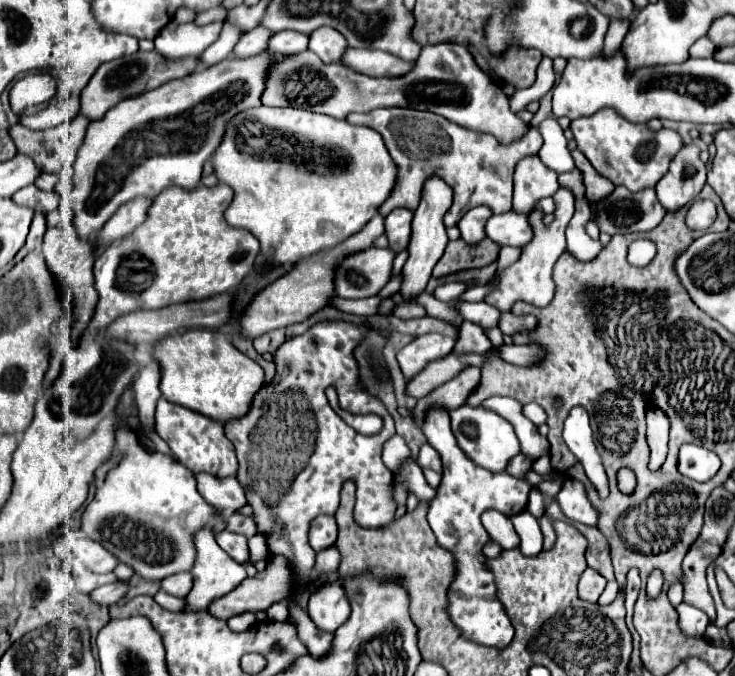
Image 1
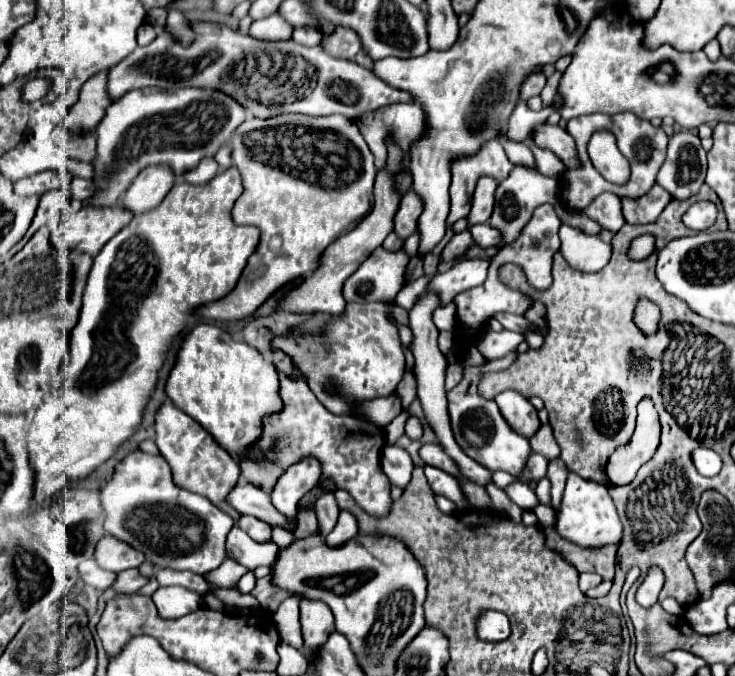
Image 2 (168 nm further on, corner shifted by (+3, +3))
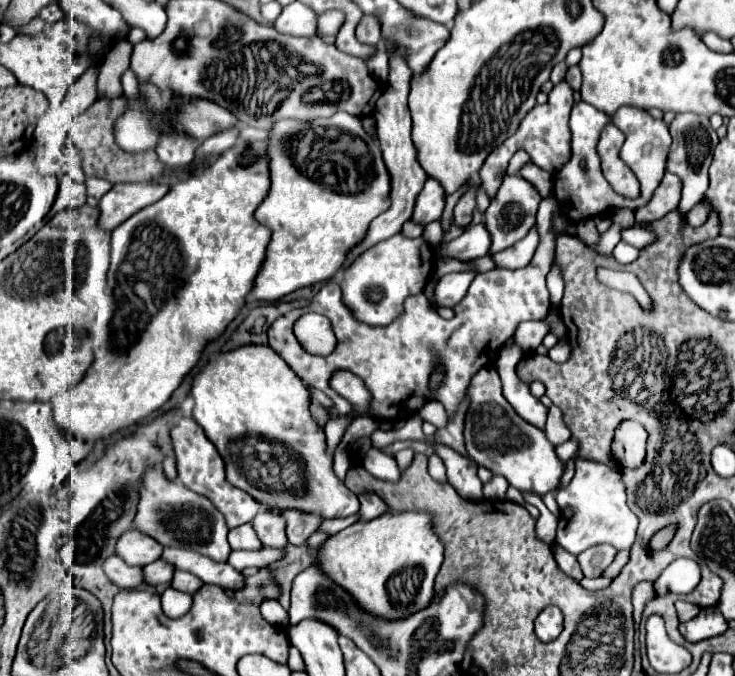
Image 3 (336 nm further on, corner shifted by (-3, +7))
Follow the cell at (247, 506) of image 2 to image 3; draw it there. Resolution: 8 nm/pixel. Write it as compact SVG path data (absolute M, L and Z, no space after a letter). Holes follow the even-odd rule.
M285 510L281 516L287 520L287 538L295 546L305 546L309 536L317 532L323 522L317 514L305 514L299 510Z

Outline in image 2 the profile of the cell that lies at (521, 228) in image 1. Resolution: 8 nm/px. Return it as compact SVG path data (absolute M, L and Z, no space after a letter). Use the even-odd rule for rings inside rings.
M489 222L475 224L469 228L469 232L473 234L475 244L481 248L493 248L493 246L497 246L497 242L501 242L501 232L497 228L493 228Z

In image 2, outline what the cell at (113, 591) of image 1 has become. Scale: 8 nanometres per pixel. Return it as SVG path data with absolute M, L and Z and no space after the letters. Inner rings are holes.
M133 568L133 570L123 570L117 574L117 580L113 582L113 590L117 594L133 594L145 584L147 584L147 578L141 576L137 568Z

